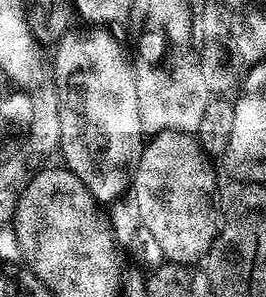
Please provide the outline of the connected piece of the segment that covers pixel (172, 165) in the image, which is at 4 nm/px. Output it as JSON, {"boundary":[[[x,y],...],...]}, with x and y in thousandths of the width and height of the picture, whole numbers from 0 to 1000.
{"boundary":[[[624,428],[590,444],[534,495],[530,519],[523,502],[496,559],[511,741],[568,778],[568,805],[598,818],[624,882],[711,899],[722,879],[767,869],[801,788],[793,663],[771,653],[786,556],[756,519],[759,492],[707,448]]]}

